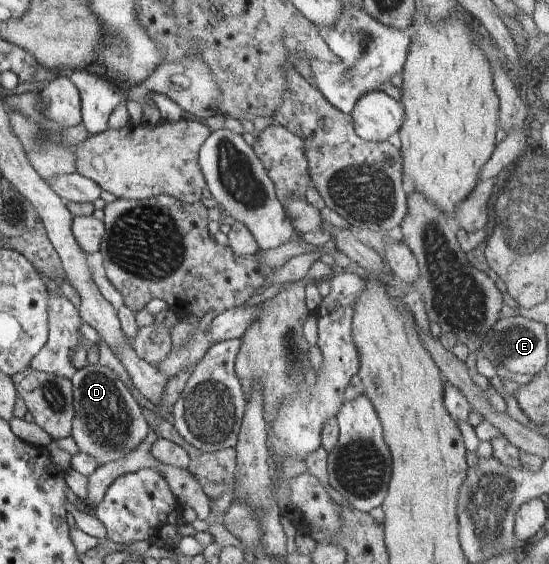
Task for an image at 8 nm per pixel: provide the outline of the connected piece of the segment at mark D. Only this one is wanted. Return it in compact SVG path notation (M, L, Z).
M96 364L77 369L71 377L74 402L73 441L80 453L97 459L99 466L123 459L149 434L143 409L114 371Z

